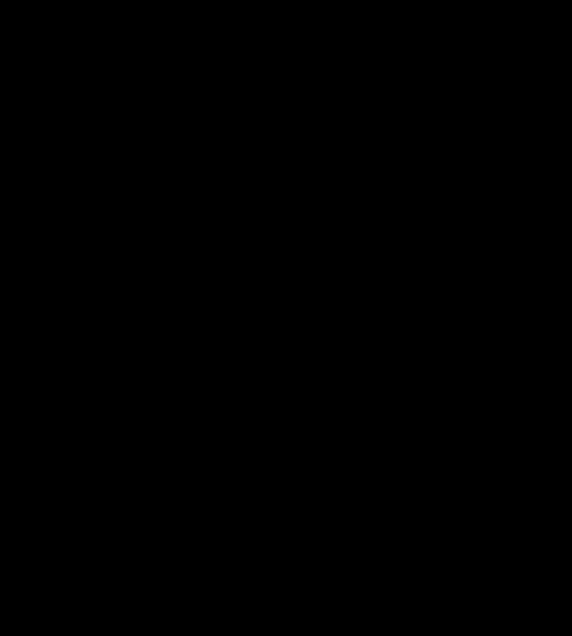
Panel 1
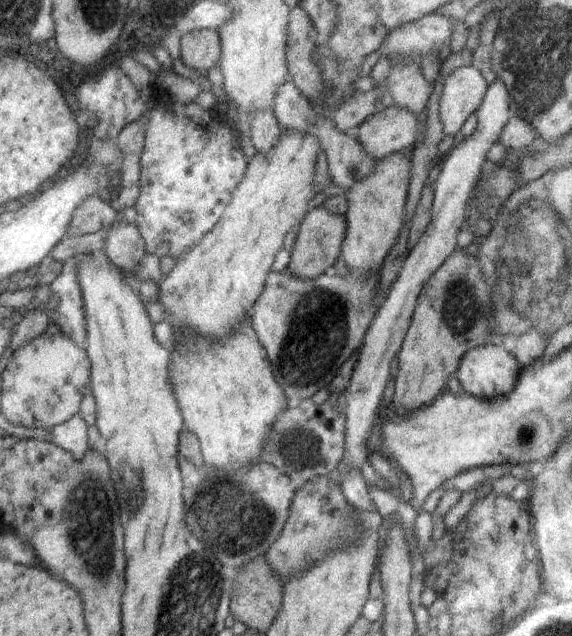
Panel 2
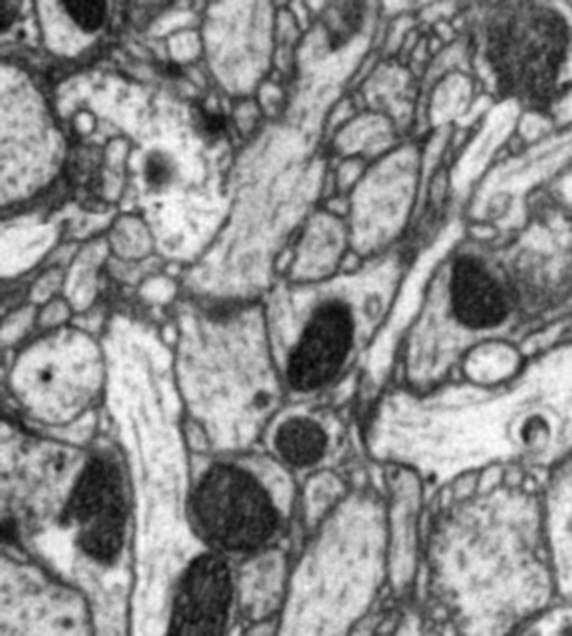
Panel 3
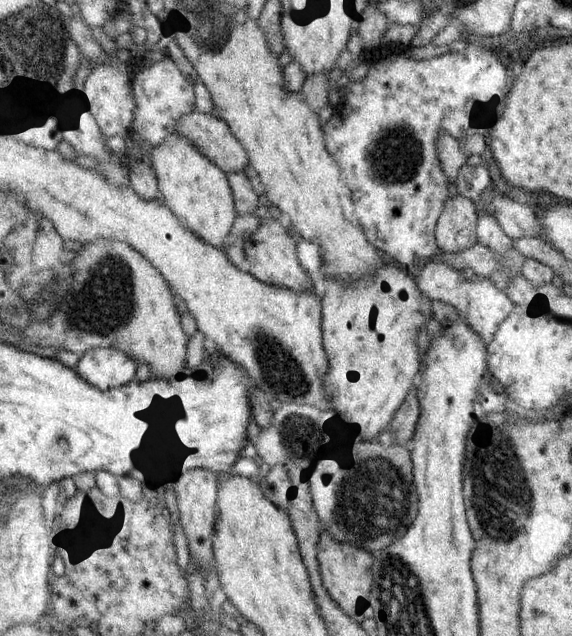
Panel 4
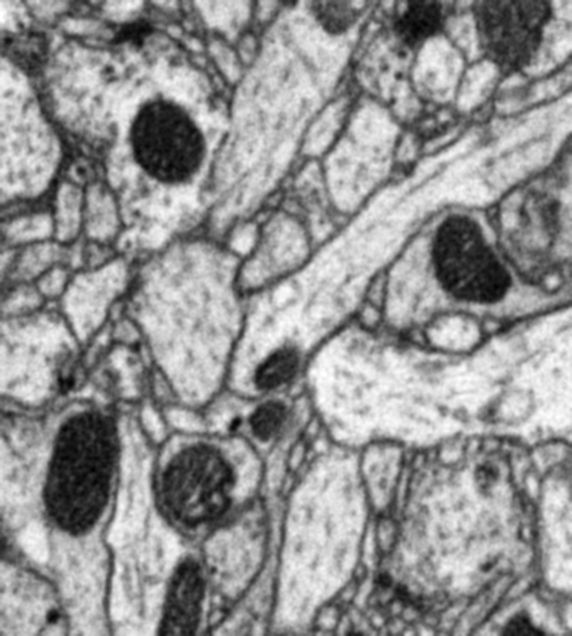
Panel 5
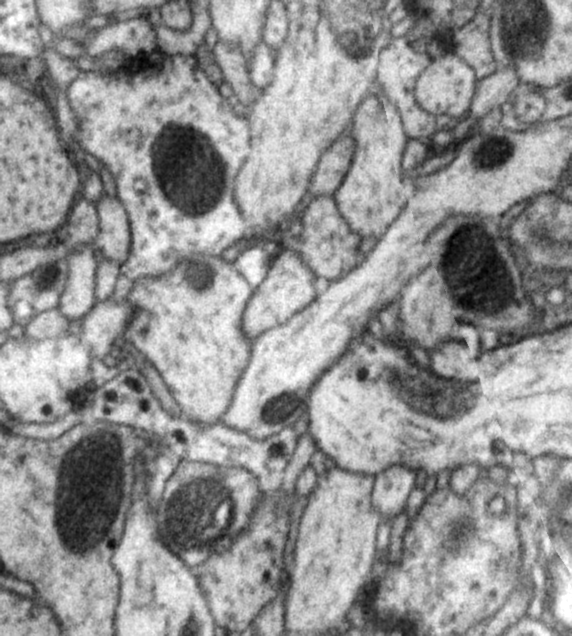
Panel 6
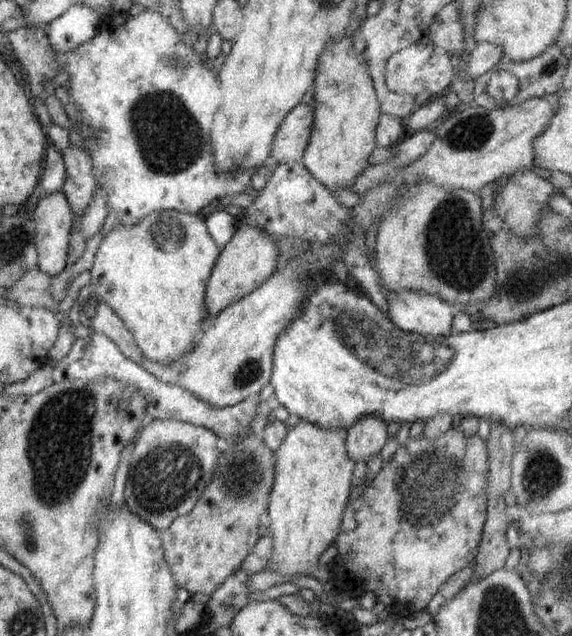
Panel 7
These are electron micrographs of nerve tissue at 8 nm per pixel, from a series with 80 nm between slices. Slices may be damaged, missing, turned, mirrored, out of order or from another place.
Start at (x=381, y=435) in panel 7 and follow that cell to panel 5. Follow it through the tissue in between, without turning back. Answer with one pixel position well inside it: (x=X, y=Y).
(x=381, y=465)

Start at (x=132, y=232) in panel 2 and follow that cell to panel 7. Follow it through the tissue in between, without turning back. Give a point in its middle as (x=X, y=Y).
(x=81, y=185)

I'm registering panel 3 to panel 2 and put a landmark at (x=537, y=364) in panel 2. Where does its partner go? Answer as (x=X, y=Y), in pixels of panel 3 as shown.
(x=548, y=361)

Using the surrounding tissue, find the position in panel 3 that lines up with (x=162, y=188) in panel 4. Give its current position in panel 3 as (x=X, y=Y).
(x=419, y=182)

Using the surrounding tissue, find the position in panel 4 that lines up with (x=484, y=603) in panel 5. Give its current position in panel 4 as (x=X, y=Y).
(x=105, y=634)

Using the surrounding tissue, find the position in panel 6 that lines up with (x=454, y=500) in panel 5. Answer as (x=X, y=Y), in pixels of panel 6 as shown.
(x=464, y=534)

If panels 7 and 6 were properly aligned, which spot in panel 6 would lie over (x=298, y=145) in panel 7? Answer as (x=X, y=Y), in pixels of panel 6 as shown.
(x=328, y=184)

